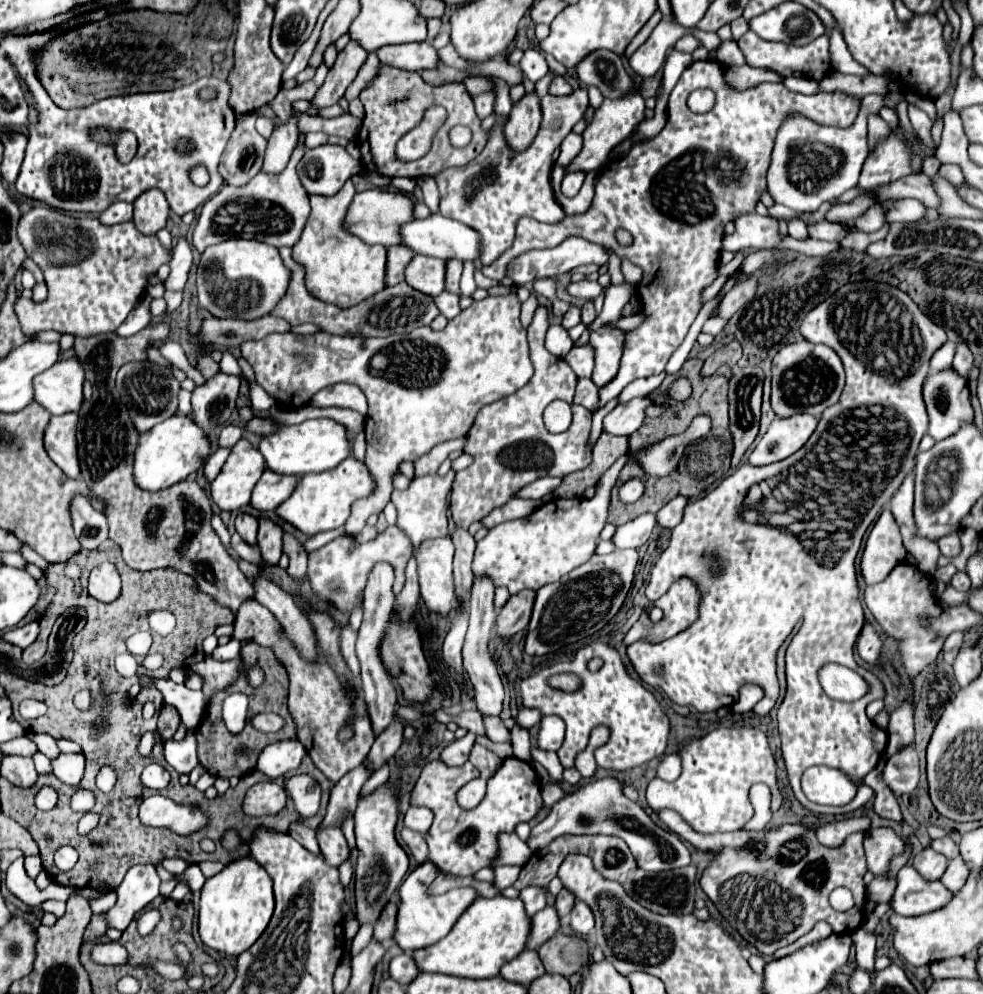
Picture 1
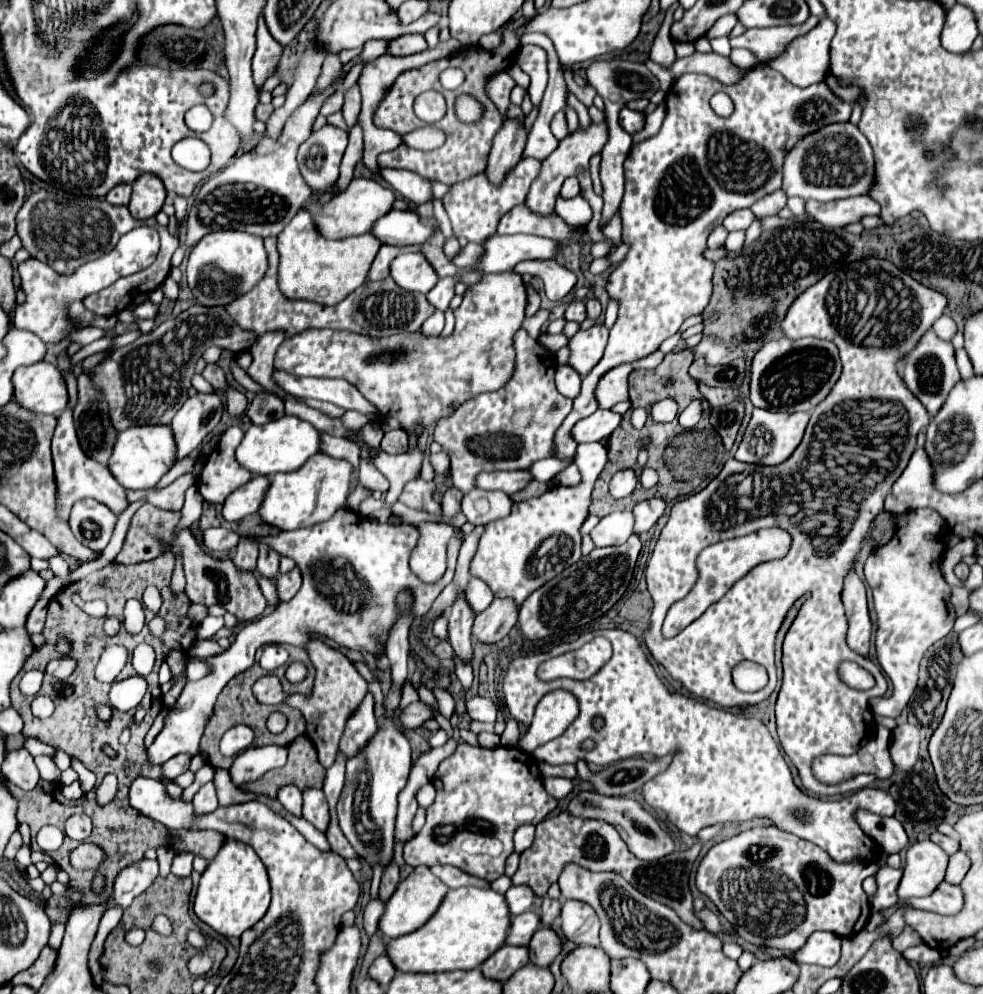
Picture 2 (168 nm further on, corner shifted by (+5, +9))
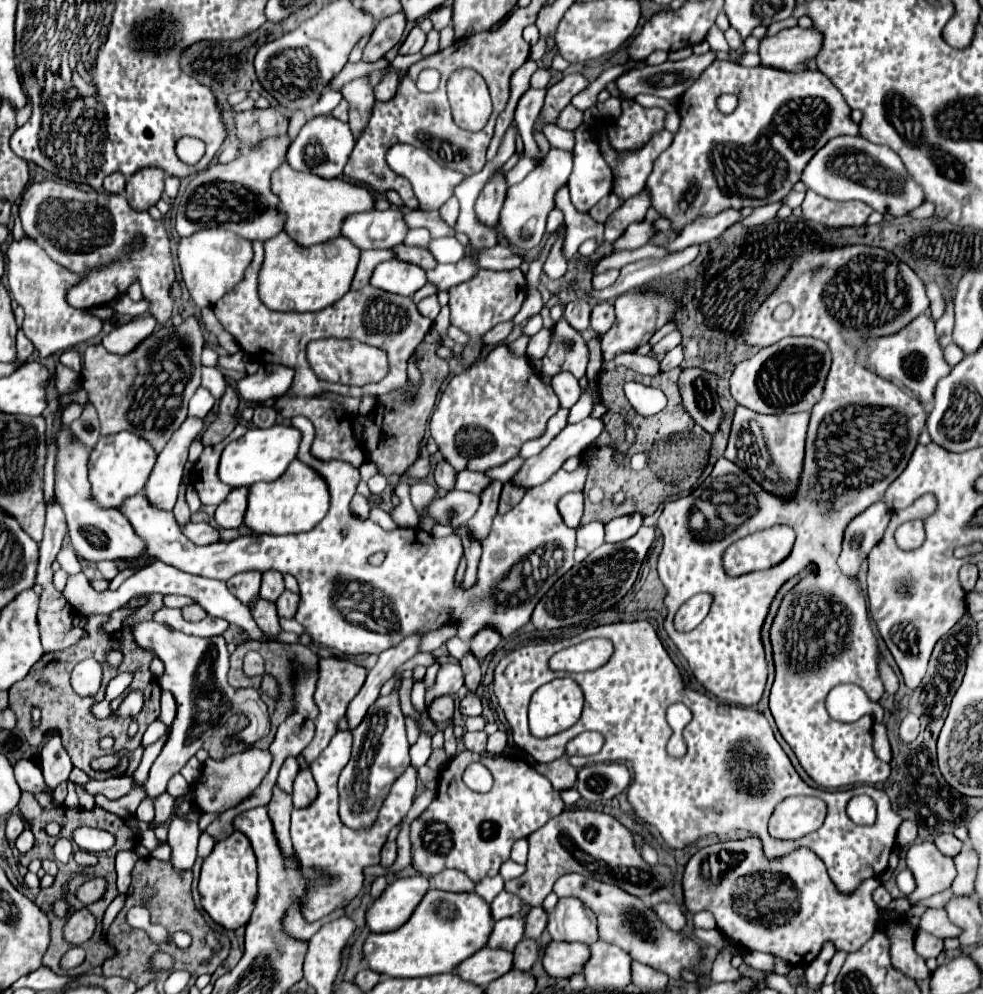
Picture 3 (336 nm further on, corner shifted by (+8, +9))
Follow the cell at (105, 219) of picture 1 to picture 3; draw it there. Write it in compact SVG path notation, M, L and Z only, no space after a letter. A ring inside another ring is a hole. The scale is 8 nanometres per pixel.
M112 173L104 181L104 189L112 195L122 195L124 187L126 187L126 177L122 173Z

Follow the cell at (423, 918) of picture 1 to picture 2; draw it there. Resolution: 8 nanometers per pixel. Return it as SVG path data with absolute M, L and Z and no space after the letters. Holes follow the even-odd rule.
M417 867L407 879L403 879L397 885L395 893L389 897L389 901L385 905L385 913L379 919L379 933L385 939L395 939L395 937L413 933L421 925L425 925L425 921L437 911L437 905L443 901L447 891L449 889L445 889L445 885L441 885L441 881L437 881L437 877L433 877L430 869Z

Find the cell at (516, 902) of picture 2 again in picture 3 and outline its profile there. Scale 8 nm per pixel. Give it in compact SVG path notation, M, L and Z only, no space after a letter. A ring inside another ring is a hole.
M508 891L498 893L498 897L490 903L494 921L504 919L504 917L512 917L512 915L520 913L520 907L522 907L522 899L514 897L514 893L508 893Z

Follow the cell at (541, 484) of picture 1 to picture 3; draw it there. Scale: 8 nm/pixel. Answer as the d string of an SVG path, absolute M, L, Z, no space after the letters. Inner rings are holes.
M470 469L460 471L458 477L456 477L456 489L470 491L470 493L478 493L478 495L490 483L492 483L492 479L486 473L478 473L478 471L470 471Z

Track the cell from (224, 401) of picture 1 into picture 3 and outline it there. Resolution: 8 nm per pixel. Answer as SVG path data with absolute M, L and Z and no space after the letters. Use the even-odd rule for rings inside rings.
M188 415L186 421L182 421L182 425L174 431L174 437L170 437L166 443L166 449L162 449L162 455L158 455L154 471L146 483L146 497L152 505L172 511L178 497L178 485L186 465L188 447L200 437L202 429L204 419Z

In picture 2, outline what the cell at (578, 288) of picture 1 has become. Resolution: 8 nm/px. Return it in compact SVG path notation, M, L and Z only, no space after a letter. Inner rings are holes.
M541 259L541 261L521 261L513 267L519 275L533 275L541 277L545 283L545 293L549 299L559 301L563 299L577 283L577 277L567 267L557 265L553 259Z

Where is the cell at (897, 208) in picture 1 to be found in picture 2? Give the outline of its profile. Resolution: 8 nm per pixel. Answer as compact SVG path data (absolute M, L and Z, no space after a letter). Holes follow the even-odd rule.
M849 197L829 203L811 199L805 205L805 215L829 227L847 227L851 223L861 221L867 215L877 215L877 213L879 205L871 197Z

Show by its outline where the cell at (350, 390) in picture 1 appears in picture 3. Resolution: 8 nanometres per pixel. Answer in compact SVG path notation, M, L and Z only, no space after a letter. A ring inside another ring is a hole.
M260 365L254 375L246 375L238 381L238 393L246 401L268 401L272 397L288 393L292 387L294 371L284 365Z

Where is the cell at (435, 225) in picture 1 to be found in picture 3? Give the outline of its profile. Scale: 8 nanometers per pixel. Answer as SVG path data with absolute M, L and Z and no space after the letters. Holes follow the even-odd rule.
M390 207L388 211L372 209L346 217L342 235L358 249L392 249L394 245L404 243L408 225L398 207Z

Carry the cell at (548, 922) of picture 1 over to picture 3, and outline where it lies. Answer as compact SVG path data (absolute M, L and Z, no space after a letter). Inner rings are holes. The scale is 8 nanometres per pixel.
M522 915L506 917L506 919L494 923L492 935L488 939L488 947L512 951L522 937L524 937L524 917Z

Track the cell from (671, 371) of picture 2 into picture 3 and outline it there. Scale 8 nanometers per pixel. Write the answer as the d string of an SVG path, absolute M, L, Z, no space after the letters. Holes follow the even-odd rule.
M618 367L610 373L604 373L602 377L602 393L604 393L604 405L608 407L608 411L616 411L620 409L628 409L624 413L620 413L620 423L616 421L608 421L606 419L606 433L602 433L600 441L594 441L594 447L590 445L586 449L586 461L590 465L588 471L588 485L586 491L590 487L596 485L596 477L598 477L598 487L602 487L604 491L604 501L600 505L592 505L590 501L586 501L586 511L584 511L584 523L588 521L602 521L608 523L614 517L620 515L628 515L628 513L642 513L642 515L652 515L662 503L670 501L670 497L678 499L684 495L690 495L694 491L694 487L700 483L700 477L708 465L708 457L710 457L710 447L712 447L712 435L706 433L700 425L696 425L696 421L686 413L684 405L682 405L682 397L678 391L678 375L680 375L680 367L666 371L666 373L658 373L654 377L642 377L626 367ZM626 381L640 381L644 385L650 387L658 387L664 391L664 395L668 397L668 405L652 415L652 417L642 417L638 415L632 405L628 403L622 387ZM626 425L632 425L636 431L636 443L634 445L626 445L624 441L624 429ZM618 445L618 447L612 447ZM594 451L594 455L592 455ZM612 451L622 451L628 459L632 457L632 453L644 451L650 459L648 459L648 467L642 469L640 473L630 469L630 463L624 463L622 467L616 467L614 463L608 463L608 457L612 455ZM616 491L624 491L626 499L624 503L616 505L612 501L612 495Z

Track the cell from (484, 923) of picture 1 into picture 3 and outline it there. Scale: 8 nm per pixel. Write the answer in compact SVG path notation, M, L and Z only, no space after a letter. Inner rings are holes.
M430 889L422 903L412 913L410 921L396 929L394 933L370 933L364 943L364 961L368 967L386 977L428 977L438 973L454 971L454 965L460 965L466 957L478 953L478 949L486 947L488 937L492 933L494 919L490 913L490 905L478 893L448 893Z

